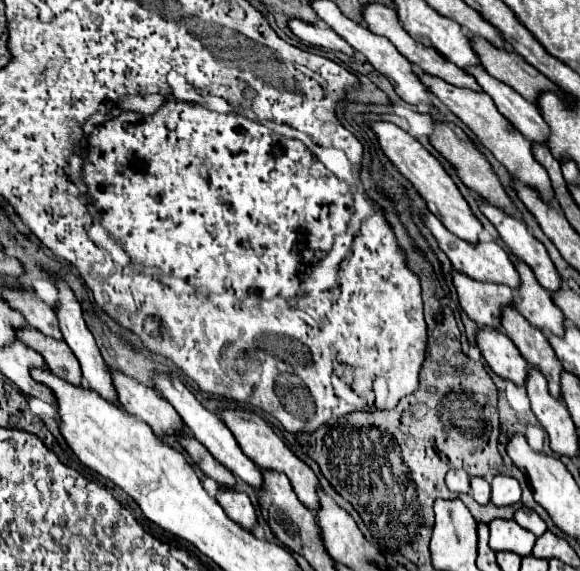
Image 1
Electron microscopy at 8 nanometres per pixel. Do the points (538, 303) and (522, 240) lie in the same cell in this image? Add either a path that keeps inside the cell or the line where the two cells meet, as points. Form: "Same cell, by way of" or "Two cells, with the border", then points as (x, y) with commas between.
Two cells, with the border (516, 258), (519, 258), (525, 265), (528, 265), (534, 271), (537, 281), (551, 293)

